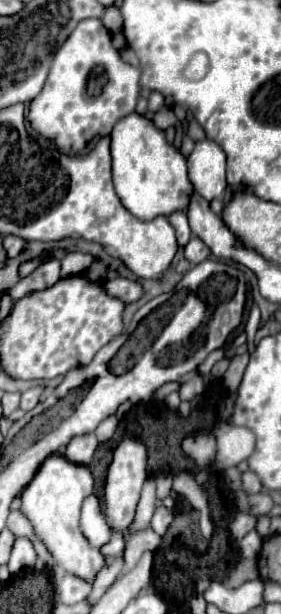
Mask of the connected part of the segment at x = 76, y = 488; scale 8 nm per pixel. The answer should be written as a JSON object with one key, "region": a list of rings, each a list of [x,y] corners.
{"region":[[[52,454],[40,464],[34,478],[20,494],[20,512],[30,520],[36,536],[44,542],[48,552],[54,556],[56,564],[70,574],[88,578],[90,582],[96,578],[96,572],[104,566],[102,552],[98,548],[92,548],[80,532],[80,508],[84,498],[92,494],[92,488],[94,480],[88,466],[68,462],[60,454]]]}

